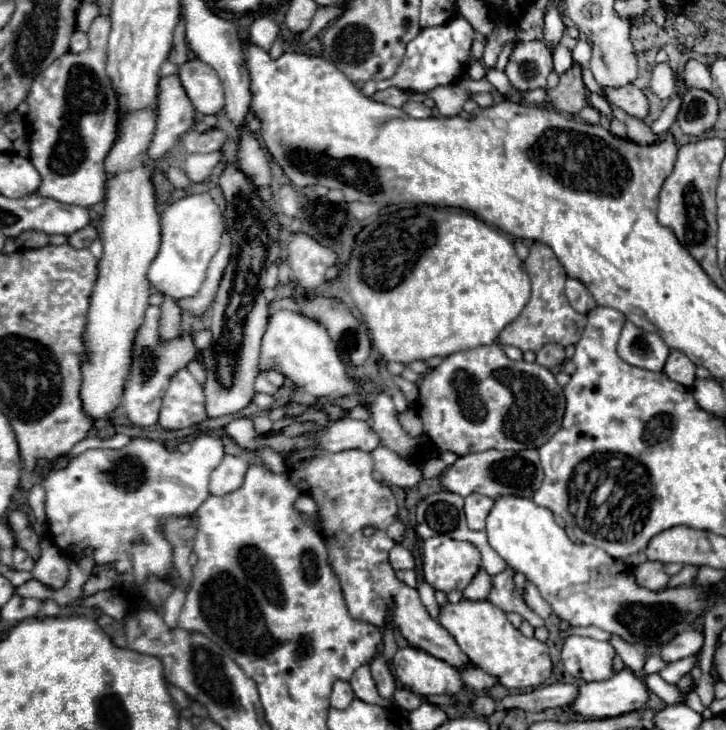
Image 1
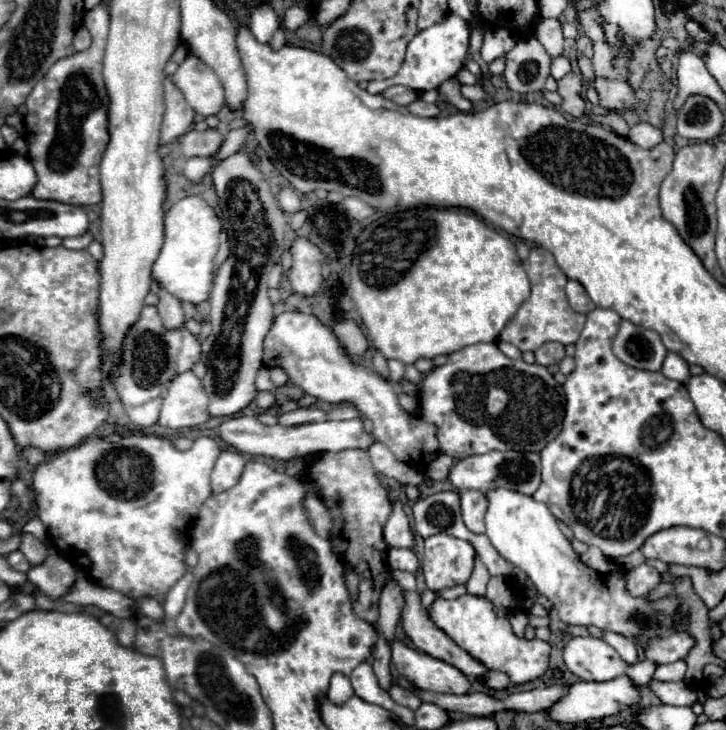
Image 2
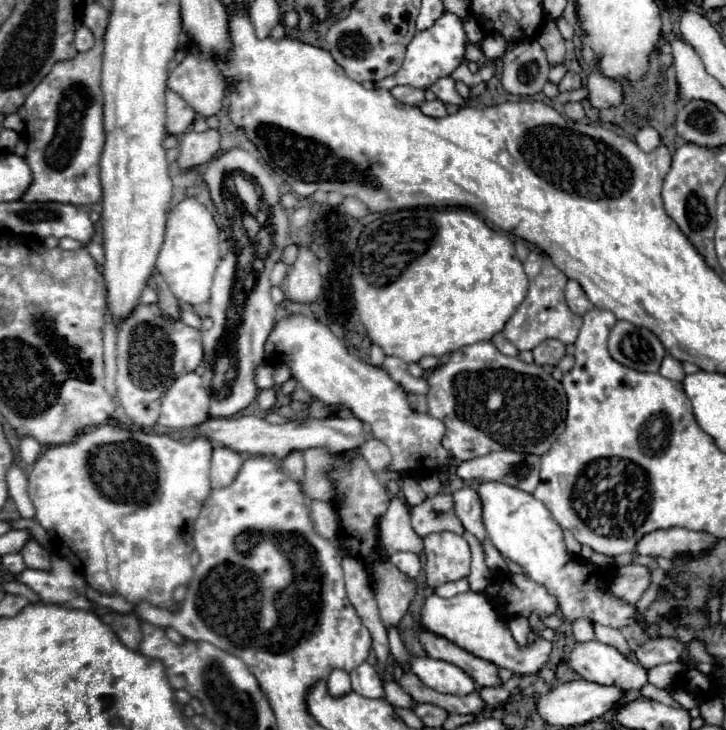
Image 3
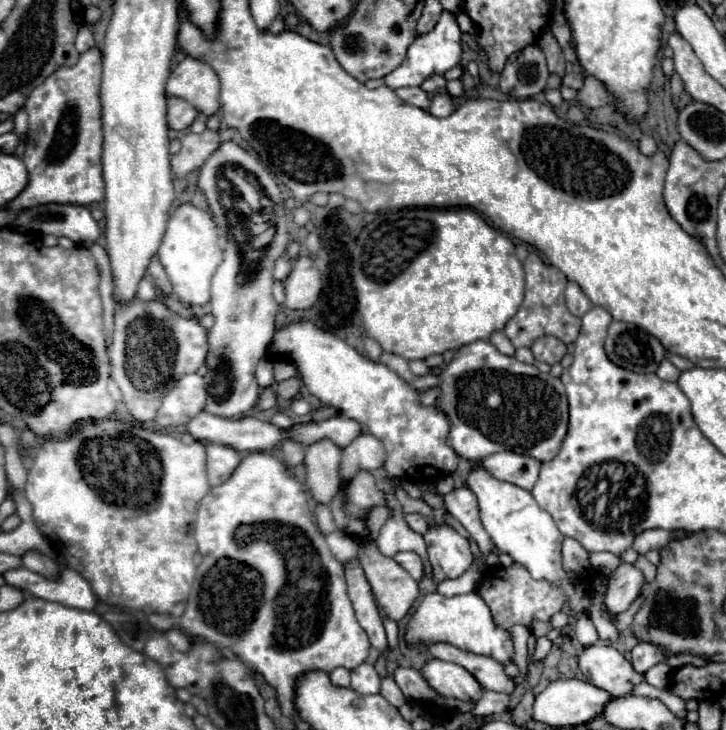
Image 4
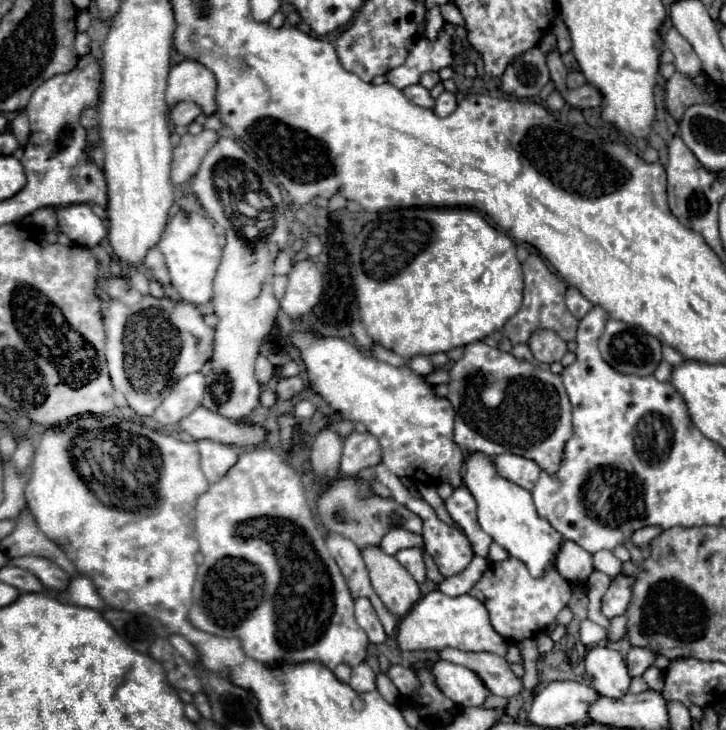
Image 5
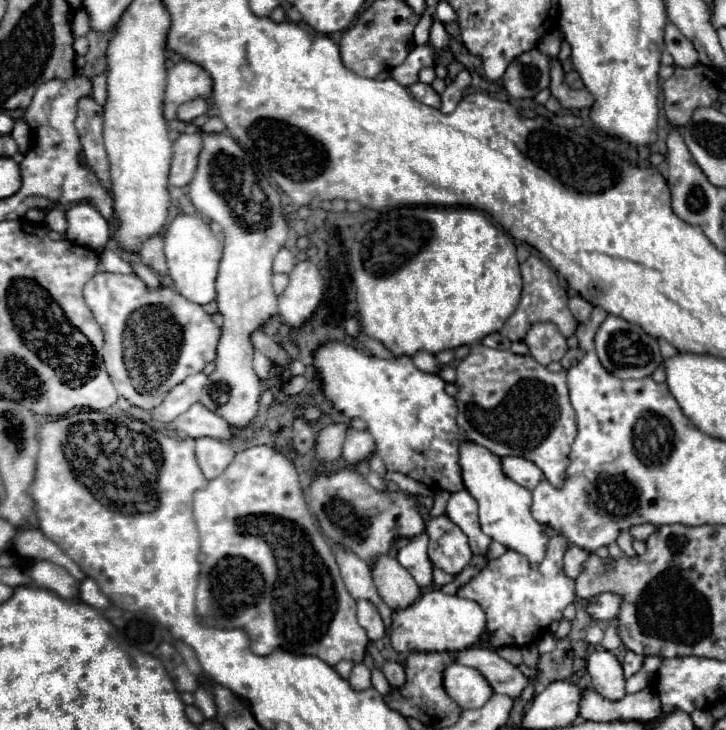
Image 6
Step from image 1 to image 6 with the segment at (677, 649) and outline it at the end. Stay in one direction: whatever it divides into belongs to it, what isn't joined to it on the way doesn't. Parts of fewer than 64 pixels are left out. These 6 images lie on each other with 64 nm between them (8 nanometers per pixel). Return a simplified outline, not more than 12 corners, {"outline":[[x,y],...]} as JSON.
{"outline":[[628,650],[624,666],[626,678],[634,676],[642,668],[642,654]]}

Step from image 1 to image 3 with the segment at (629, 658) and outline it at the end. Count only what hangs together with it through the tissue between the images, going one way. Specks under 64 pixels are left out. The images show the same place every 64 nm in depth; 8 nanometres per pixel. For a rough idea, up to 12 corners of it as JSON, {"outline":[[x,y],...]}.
{"outline":[[596,624],[596,638],[614,646],[620,654],[630,656],[632,650],[616,628]]}

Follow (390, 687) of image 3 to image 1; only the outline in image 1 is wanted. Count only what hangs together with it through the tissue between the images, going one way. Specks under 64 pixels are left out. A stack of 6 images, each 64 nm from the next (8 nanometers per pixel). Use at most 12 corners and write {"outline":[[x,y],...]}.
{"outline":[[396,690],[396,704],[404,710],[416,710],[424,702],[422,696]]}

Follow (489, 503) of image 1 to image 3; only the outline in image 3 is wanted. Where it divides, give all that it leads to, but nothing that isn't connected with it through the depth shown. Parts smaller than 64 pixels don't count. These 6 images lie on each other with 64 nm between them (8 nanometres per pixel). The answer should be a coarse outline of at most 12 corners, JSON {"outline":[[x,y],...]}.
{"outline":[[476,488],[454,492],[456,514],[482,542],[482,502]]}

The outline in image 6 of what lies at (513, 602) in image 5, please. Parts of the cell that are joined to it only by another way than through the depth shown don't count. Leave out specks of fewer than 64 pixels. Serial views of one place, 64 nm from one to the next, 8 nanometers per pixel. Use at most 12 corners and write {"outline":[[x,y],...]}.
{"outline":[[568,540],[540,568],[508,550],[458,592],[484,608],[492,648],[530,644],[574,602]]}

